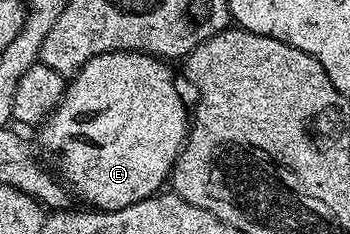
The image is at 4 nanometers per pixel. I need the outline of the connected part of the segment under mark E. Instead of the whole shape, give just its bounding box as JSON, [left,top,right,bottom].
[37,50,192,212]

